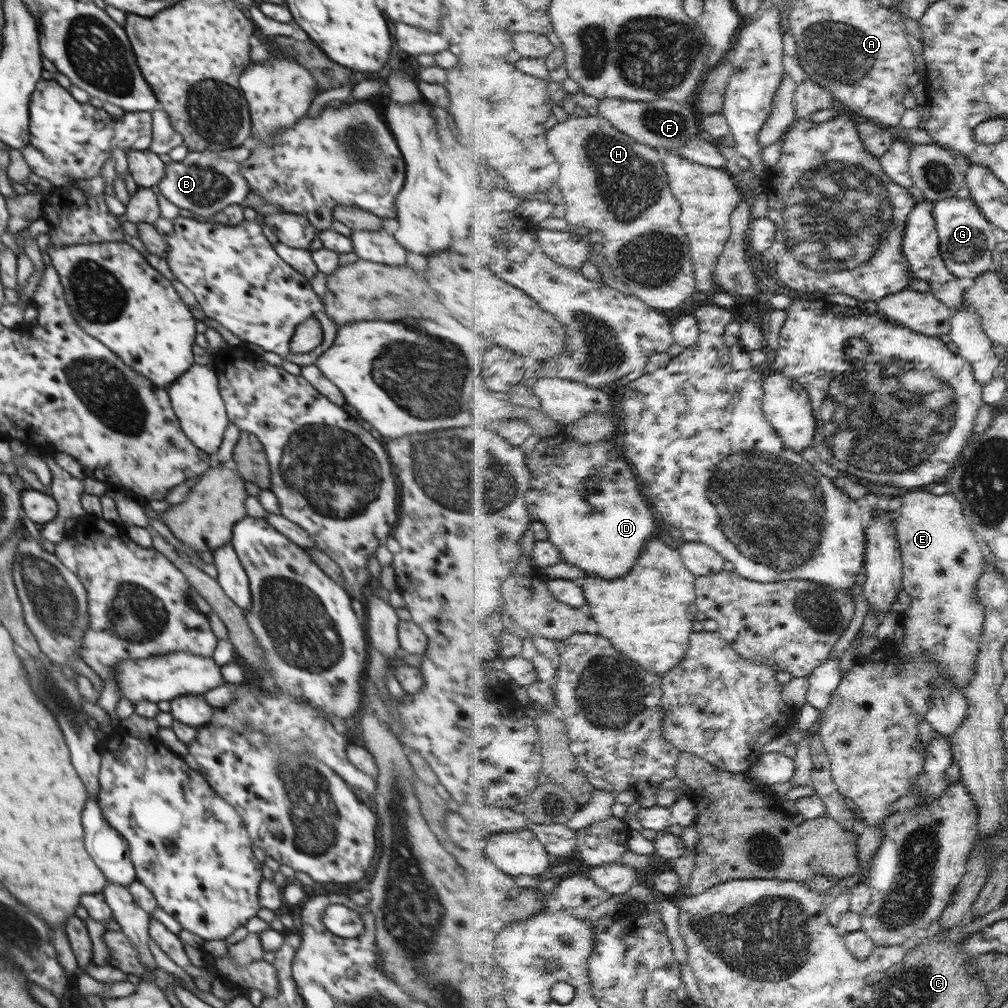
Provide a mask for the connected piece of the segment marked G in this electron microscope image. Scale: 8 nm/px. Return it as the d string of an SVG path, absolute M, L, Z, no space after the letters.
M950 197L934 201L934 218L940 236L941 255L946 268L957 278L973 278L984 274L993 263L993 250L996 248L996 236L993 225L982 215L977 204L971 198Z

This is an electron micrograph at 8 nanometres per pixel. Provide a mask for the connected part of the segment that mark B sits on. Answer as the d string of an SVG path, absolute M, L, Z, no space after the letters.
M212 151L192 152L183 160L166 165L166 175L158 183L160 194L174 206L202 217L221 212L230 204L240 204L248 195L249 186L240 173L240 163L215 156Z

